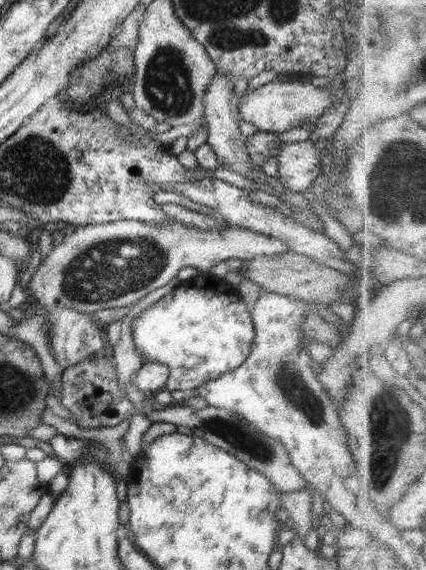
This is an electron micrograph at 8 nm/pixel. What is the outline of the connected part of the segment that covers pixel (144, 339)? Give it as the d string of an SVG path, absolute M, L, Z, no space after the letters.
M202 273L193 279L180 282L171 293L134 317L131 324L132 340L137 353L144 355L147 362L163 363L169 368L165 389L169 392L179 389L188 394L206 381L237 369L246 360L254 342L254 324L247 303L241 298L236 286L213 274Z

